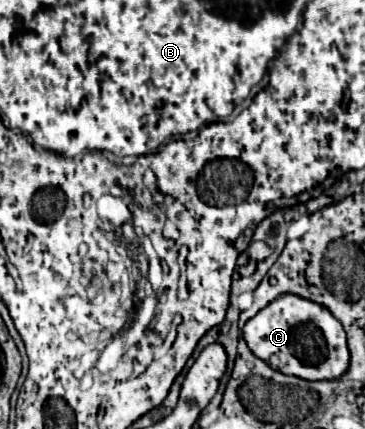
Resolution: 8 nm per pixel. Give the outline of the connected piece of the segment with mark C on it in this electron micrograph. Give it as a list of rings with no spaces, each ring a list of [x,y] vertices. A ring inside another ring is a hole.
[[[279,296],[243,328],[251,352],[271,368],[303,380],[339,380],[349,368],[349,348],[341,322],[315,302],[299,296]]]

